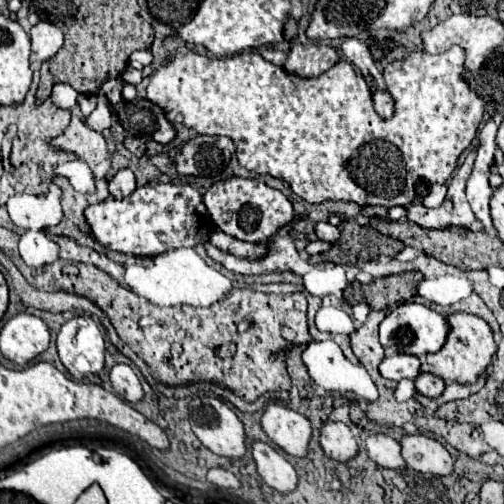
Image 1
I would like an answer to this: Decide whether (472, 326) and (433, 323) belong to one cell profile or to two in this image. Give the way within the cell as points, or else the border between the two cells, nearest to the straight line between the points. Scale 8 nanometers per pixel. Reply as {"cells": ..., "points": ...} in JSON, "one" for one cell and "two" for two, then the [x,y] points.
{"cells":"two","points":[[422,359],[428,353],[437,353],[444,347],[449,333],[447,316]]}

